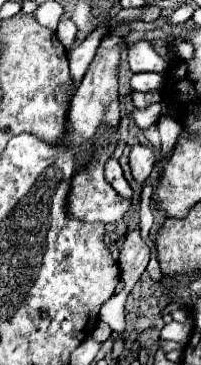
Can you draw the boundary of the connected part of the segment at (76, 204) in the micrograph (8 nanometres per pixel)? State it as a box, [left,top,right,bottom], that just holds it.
[67,132,131,224]

